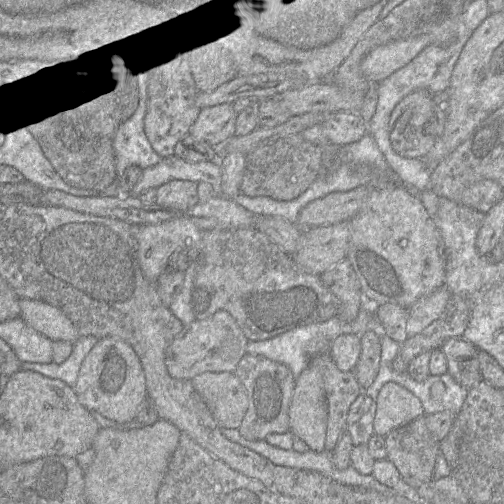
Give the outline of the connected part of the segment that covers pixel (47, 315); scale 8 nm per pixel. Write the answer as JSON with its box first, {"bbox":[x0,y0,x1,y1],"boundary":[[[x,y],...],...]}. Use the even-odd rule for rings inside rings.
{"bbox":[20,298,79,343],"boundary":[[[20,298],[20,318],[52,341],[75,343],[79,334],[71,320],[57,307],[40,300]]]}

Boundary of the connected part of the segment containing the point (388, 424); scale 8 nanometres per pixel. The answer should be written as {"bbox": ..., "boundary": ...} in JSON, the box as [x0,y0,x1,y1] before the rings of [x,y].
{"bbox":[374,383,426,437],"boundary":[[[395,383],[385,384],[377,399],[374,433],[386,437],[393,430],[426,416],[421,401]]]}

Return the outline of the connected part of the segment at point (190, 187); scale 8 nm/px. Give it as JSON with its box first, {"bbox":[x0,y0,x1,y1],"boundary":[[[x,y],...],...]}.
{"bbox":[156,180,199,213],"boundary":[[[172,180],[157,188],[156,205],[184,213],[199,203],[198,183],[186,180]]]}

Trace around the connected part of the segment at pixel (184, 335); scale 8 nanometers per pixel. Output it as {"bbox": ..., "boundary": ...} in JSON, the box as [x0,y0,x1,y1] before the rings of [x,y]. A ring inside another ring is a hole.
{"bbox":[165,310,249,380],"boundary":[[[221,310],[205,320],[195,320],[183,327],[165,353],[168,373],[175,379],[192,380],[205,372],[235,372],[246,354],[249,341],[226,311]]]}

